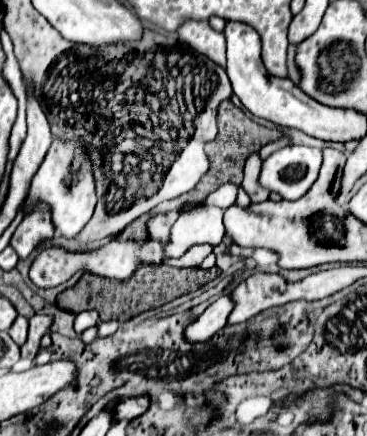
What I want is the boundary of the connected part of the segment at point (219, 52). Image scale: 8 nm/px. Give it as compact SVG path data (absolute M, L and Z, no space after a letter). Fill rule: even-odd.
M187 21L179 27L177 33L181 41L193 47L197 53L225 67L225 37L223 33L213 31L207 21Z

